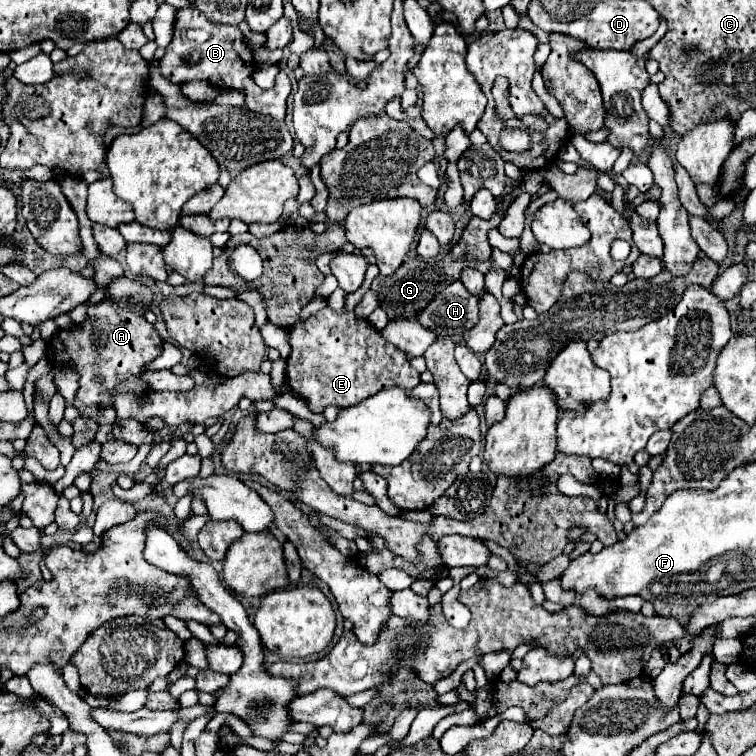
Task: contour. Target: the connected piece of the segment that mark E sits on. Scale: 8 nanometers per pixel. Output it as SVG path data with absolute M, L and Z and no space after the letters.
M323 308L309 320L297 322L293 328L289 328L289 336L291 336L291 356L287 358L285 382L297 396L301 396L309 404L313 412L323 412L325 406L347 408L359 404L361 400L377 394L383 388L399 386L411 390L419 384L419 372L411 368L403 350L391 346L391 342L387 342L381 336L381 332L375 330L367 320L357 322L353 312L347 310L335 312L331 308Z

